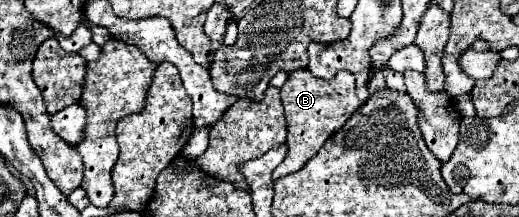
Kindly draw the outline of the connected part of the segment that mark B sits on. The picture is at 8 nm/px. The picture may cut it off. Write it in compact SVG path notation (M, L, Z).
M296 69L288 75L280 93L288 129L288 141L286 141L288 153L284 161L274 169L272 181L302 169L306 161L318 153L318 149L326 143L326 139L332 137L348 121L348 117L362 105L360 99L356 97L354 75L350 71L338 71L332 79L326 81L314 77L308 69Z

